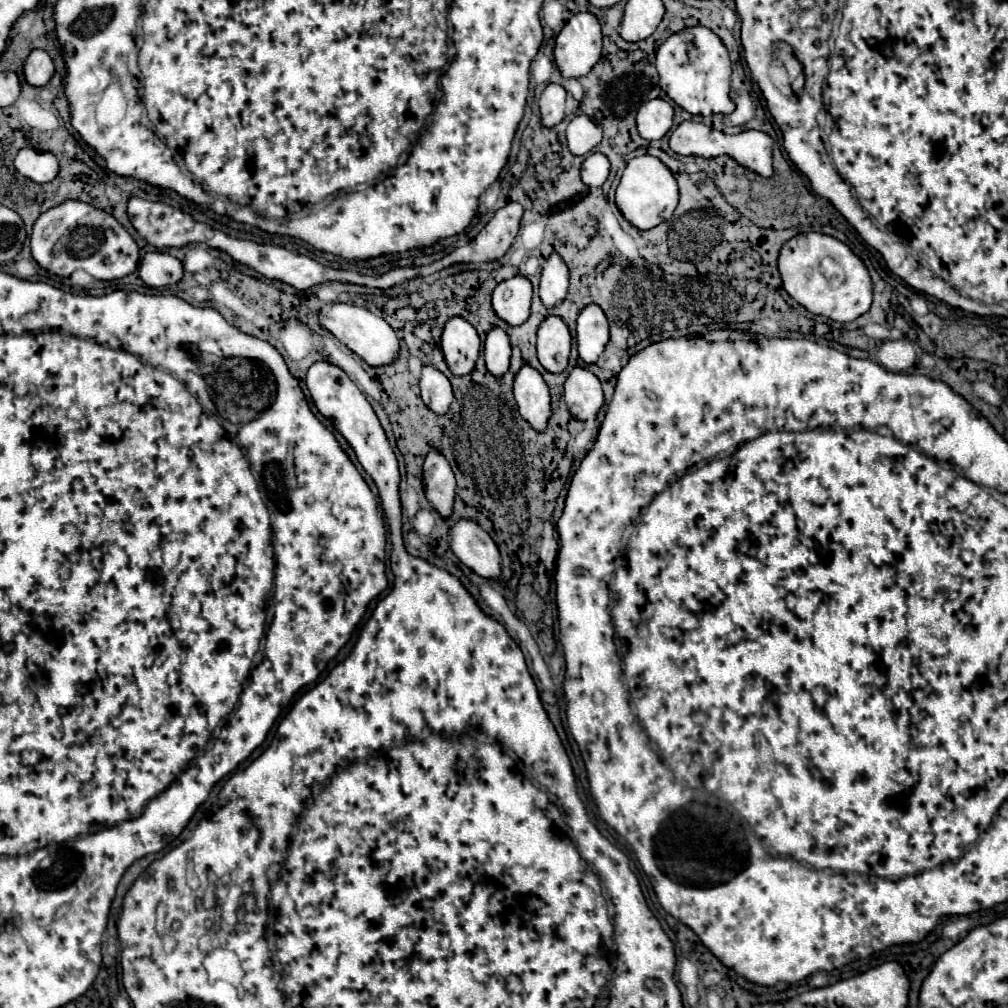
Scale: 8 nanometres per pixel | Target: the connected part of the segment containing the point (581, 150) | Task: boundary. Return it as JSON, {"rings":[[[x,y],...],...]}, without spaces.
{"rings":[[[576,115],[566,129],[568,137],[568,149],[572,155],[586,155],[602,141],[602,129],[588,117],[588,115]]]}

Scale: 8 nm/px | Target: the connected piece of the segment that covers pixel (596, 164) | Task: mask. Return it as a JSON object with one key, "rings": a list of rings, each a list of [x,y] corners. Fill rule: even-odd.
{"rings":[[[592,153],[582,163],[582,181],[588,187],[600,187],[610,173],[610,161],[602,153]]]}

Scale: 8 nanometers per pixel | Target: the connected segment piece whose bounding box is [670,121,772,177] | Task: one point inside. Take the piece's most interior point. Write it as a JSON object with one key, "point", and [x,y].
{"point":[753,149]}

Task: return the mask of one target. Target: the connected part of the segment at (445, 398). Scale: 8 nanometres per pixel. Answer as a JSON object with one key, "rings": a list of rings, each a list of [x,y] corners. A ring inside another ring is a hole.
{"rings":[[[424,365],[420,373],[420,395],[422,401],[434,411],[444,415],[454,399],[448,377],[434,365]]]}

